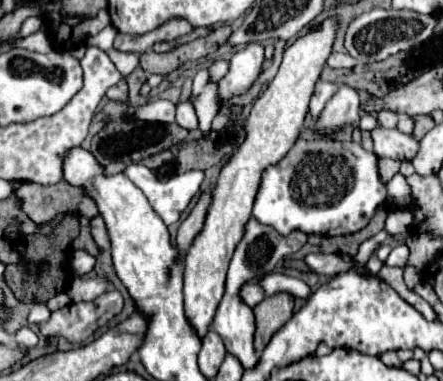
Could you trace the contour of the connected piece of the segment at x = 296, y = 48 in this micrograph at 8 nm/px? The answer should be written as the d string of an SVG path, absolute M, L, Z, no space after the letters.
M325 21L317 31L287 45L277 75L253 103L253 109L245 123L245 141L221 167L221 173L215 181L215 191L211 191L211 207L207 209L203 231L199 231L199 235L193 239L191 247L185 253L185 315L199 337L203 337L209 331L215 309L223 297L227 267L231 255L235 253L235 247L239 245L239 239L243 239L243 227L247 225L247 219L251 219L263 171L279 163L279 159L283 159L283 155L287 155L287 151L299 139L299 131L307 115L313 87L321 77L321 69L325 67L327 57L331 53L333 33L335 21Z

